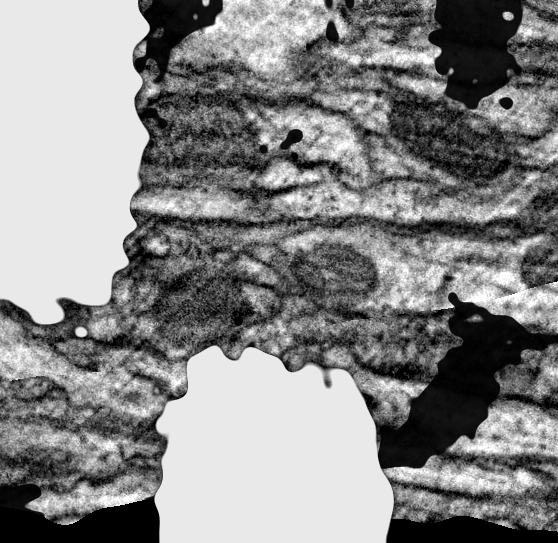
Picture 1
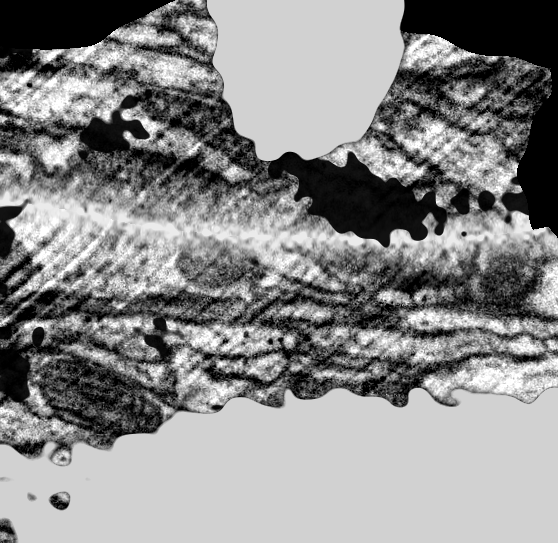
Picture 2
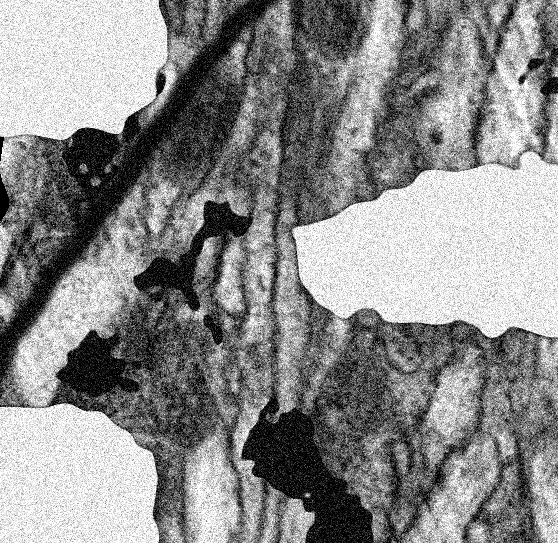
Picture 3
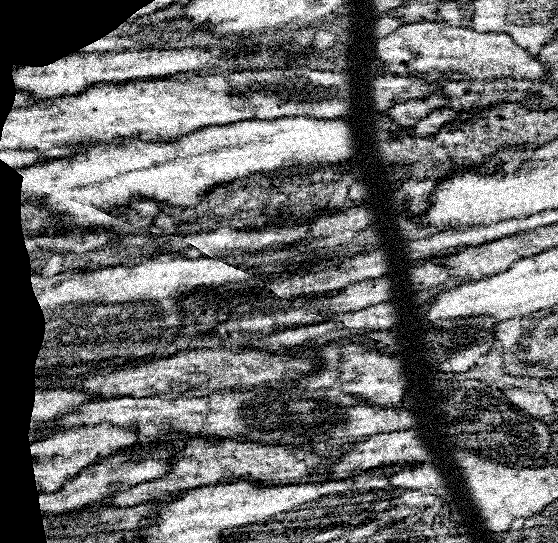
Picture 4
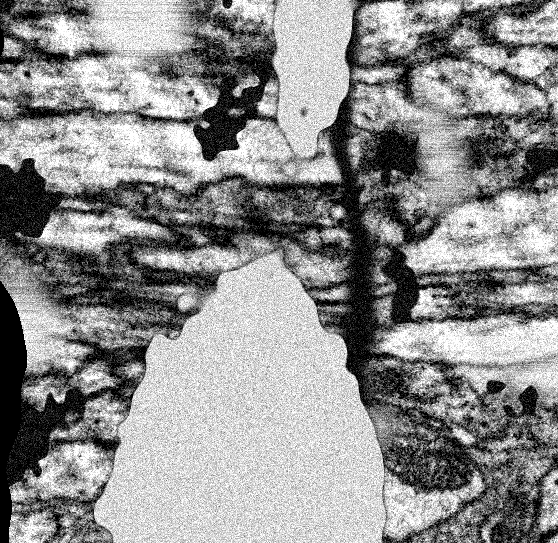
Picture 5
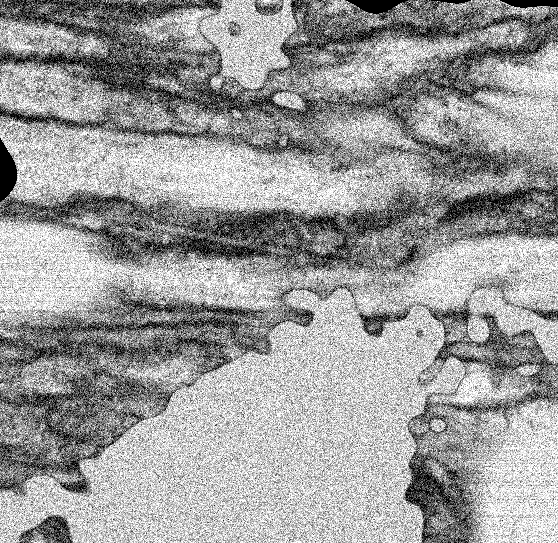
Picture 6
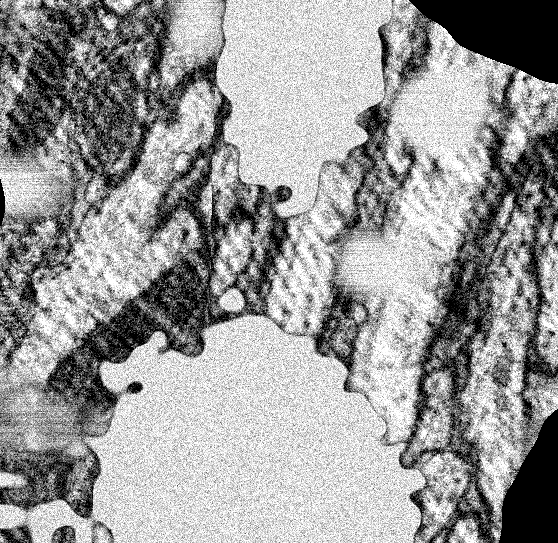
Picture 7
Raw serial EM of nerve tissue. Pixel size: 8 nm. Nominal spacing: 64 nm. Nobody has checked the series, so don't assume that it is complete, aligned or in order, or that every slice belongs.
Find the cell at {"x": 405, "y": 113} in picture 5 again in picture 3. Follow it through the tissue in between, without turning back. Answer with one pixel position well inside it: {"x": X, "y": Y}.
{"x": 452, "y": 418}

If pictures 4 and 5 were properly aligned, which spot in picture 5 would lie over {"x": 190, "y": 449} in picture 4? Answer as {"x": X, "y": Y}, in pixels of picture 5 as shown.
{"x": 112, "y": 401}

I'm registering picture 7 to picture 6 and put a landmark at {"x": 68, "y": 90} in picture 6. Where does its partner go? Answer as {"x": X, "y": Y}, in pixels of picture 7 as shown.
{"x": 527, "y": 134}

